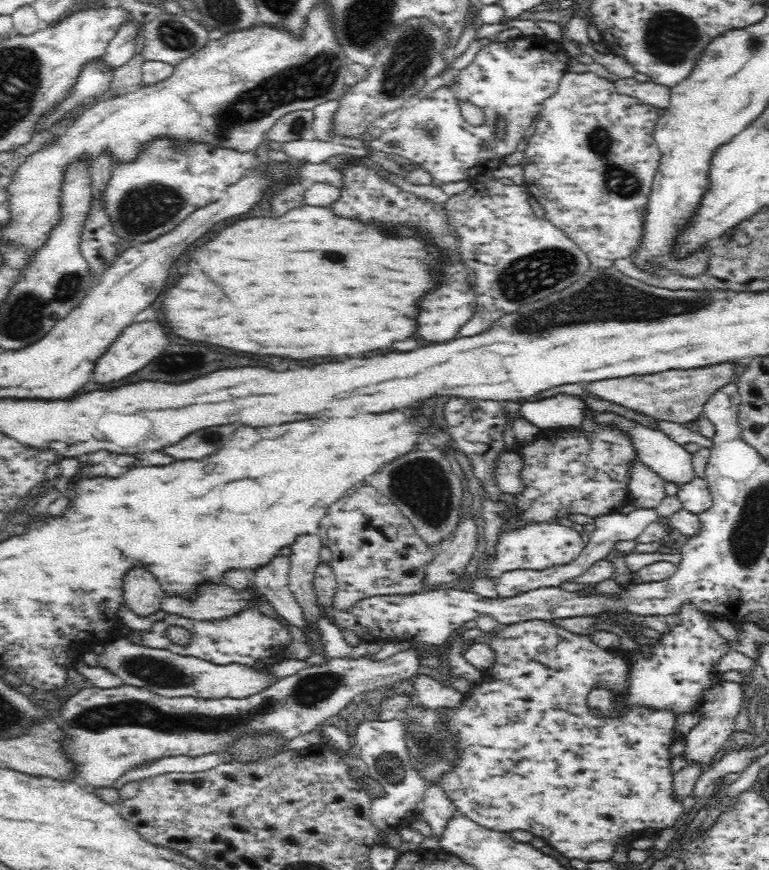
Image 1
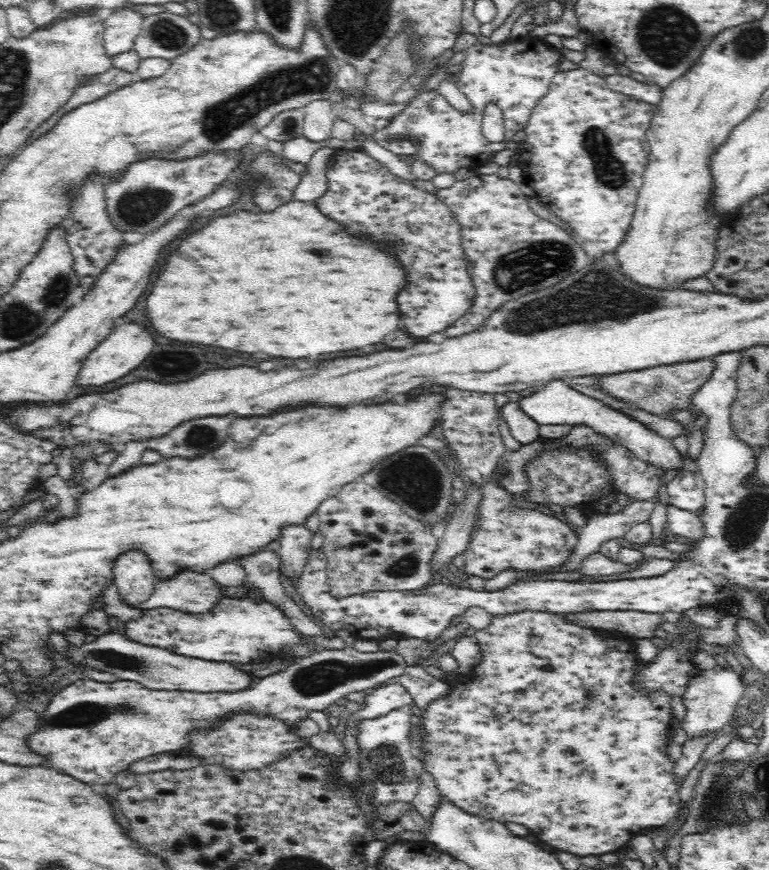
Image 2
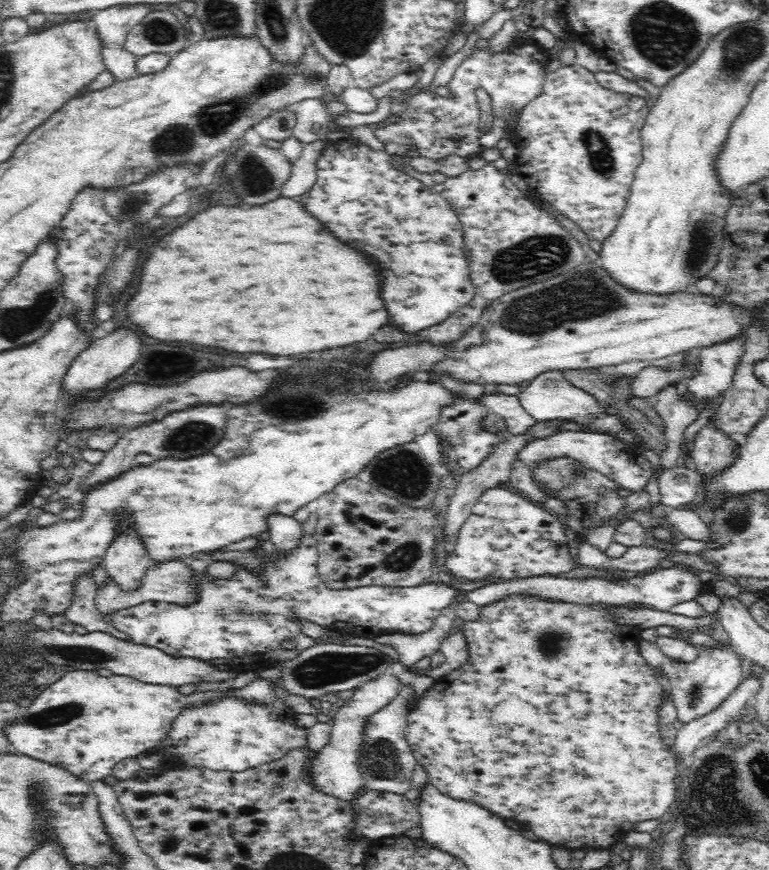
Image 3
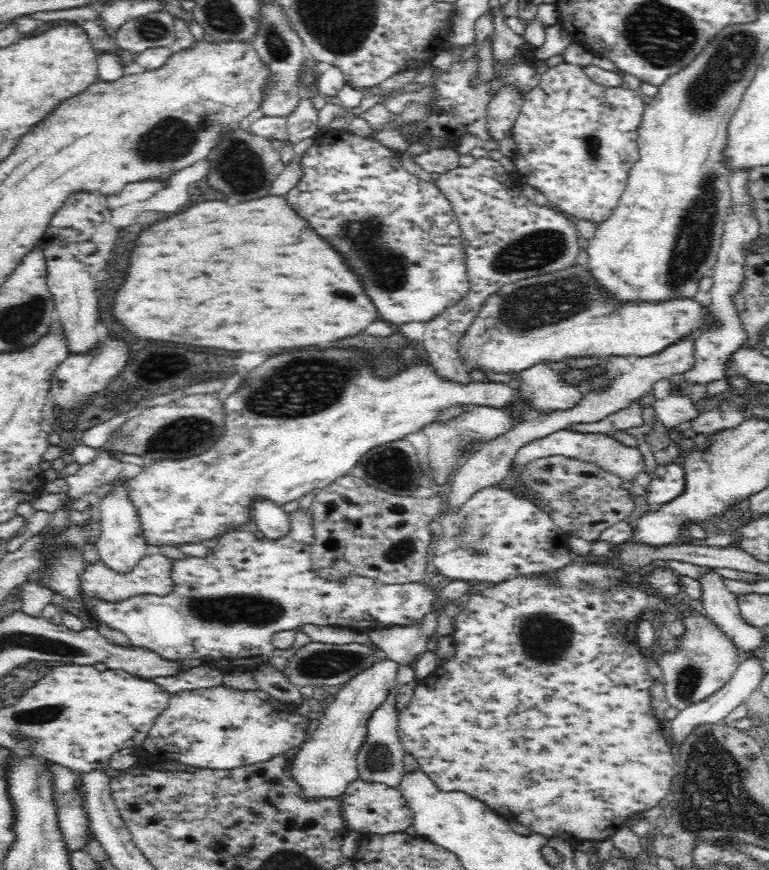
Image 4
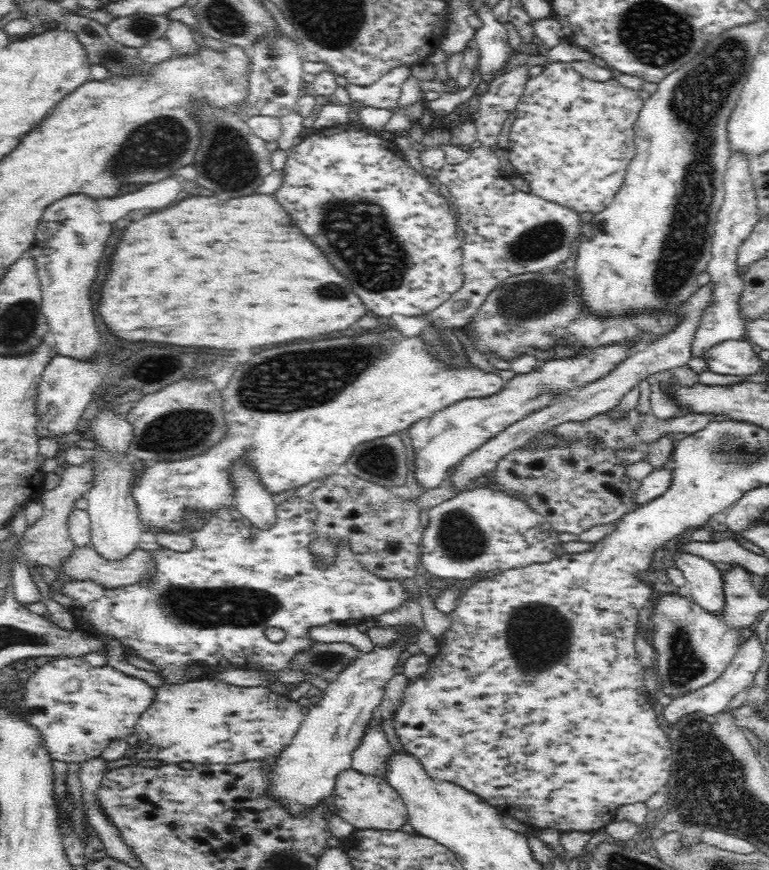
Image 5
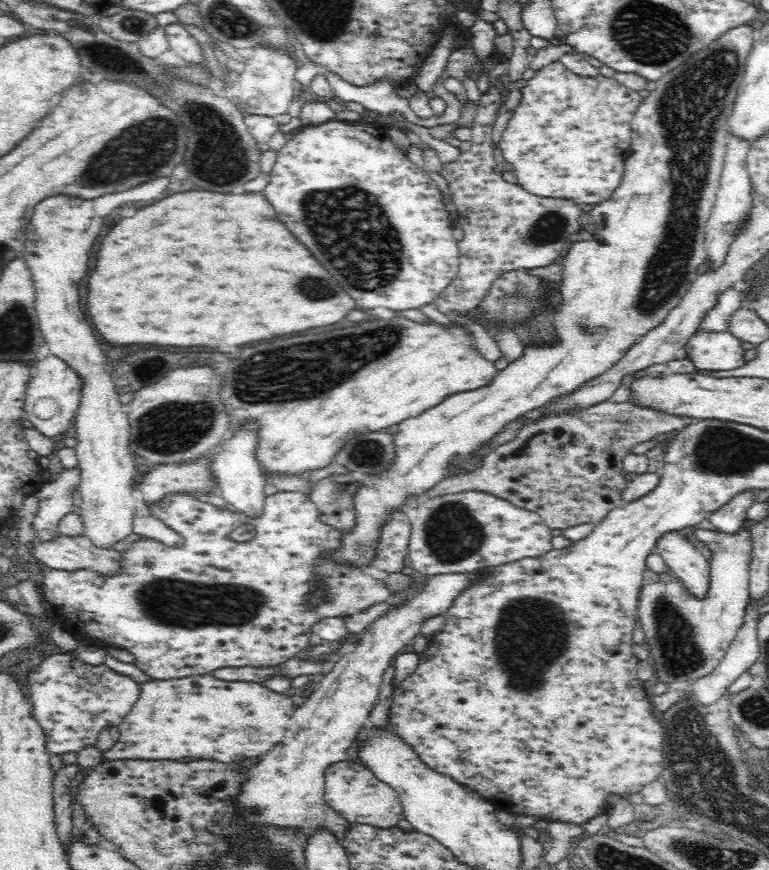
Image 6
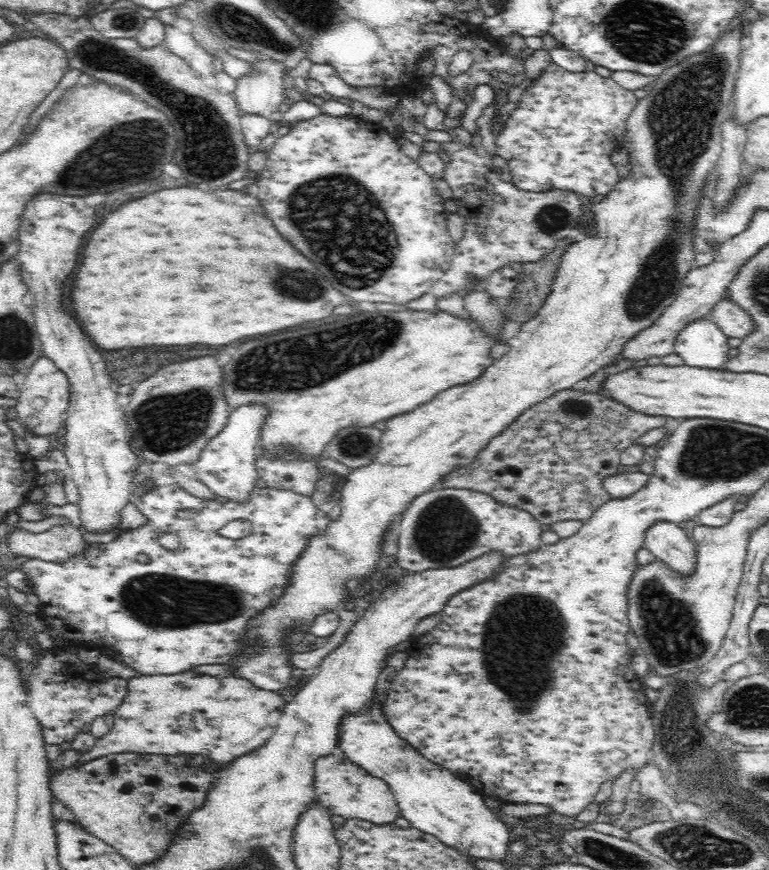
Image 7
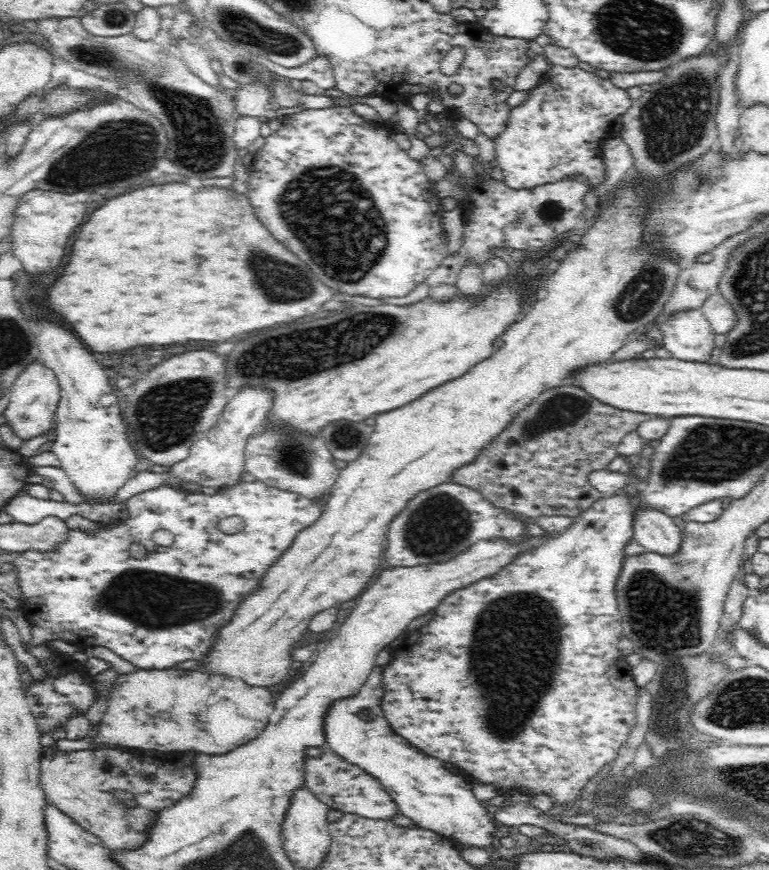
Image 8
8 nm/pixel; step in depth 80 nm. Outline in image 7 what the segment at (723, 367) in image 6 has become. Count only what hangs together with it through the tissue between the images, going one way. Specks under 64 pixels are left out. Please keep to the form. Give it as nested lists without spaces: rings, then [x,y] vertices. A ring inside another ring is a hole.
[[[707,317],[688,321],[674,335],[672,348],[686,364],[701,368],[723,368],[727,360],[728,336]]]

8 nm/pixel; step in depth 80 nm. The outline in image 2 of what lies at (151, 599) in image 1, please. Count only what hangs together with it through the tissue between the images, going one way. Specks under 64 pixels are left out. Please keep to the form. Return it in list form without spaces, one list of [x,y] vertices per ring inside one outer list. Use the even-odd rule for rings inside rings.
[[[126,550],[112,562],[112,580],[118,592],[135,603],[152,594],[152,564],[142,550]],[[152,586],[152,588],[150,588]]]

